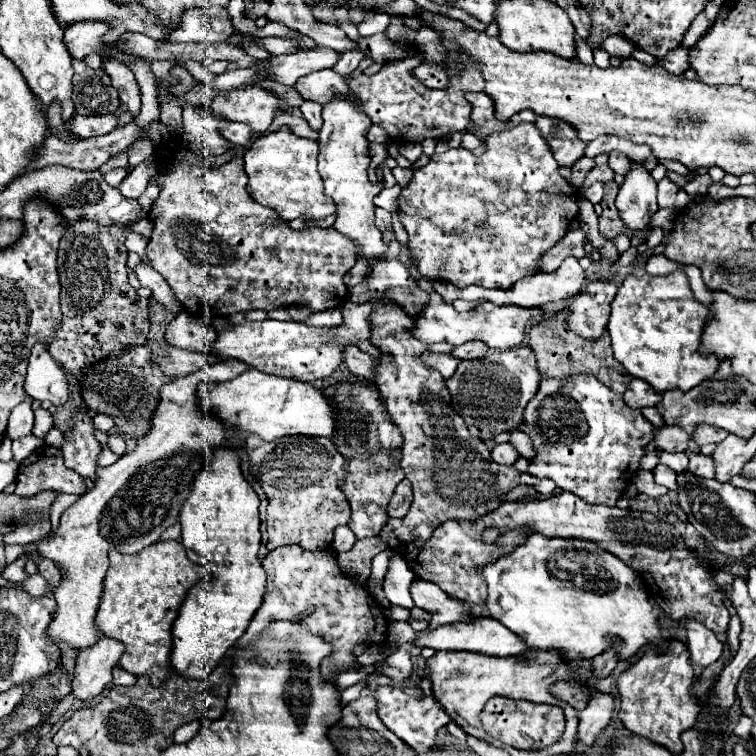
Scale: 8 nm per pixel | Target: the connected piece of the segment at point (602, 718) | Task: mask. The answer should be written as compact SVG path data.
M595 692L595 696L591 698L591 702L587 704L585 710L579 712L579 728L577 728L577 746L571 754L581 754L585 752L595 738L599 736L599 732L609 724L611 714L613 714L613 696L611 694L603 694L603 692Z

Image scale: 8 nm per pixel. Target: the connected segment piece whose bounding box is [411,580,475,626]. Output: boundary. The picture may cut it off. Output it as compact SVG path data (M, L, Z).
M415 580L411 584L411 598L417 608L431 612L431 626L475 620L475 614L471 612L469 604L451 598L433 582Z

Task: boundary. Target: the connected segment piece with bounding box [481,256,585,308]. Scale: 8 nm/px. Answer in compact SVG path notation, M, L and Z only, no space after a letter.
M569 256L563 260L563 264L553 270L553 272L537 272L535 276L527 276L527 280L519 280L519 284L515 284L513 288L509 288L507 292L499 292L499 290L483 290L483 300L495 302L499 306L521 306L521 308L537 308L543 306L547 302L555 302L555 300L567 300L573 298L575 294L581 292L585 282L585 274L583 268L579 266L579 260Z

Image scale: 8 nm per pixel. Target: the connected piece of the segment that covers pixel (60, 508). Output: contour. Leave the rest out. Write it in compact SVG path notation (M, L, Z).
M60 494L52 504L51 513L50 513L50 522L51 522L51 531L48 536L55 534L61 514L69 507L73 502L76 502L82 495L74 494Z

